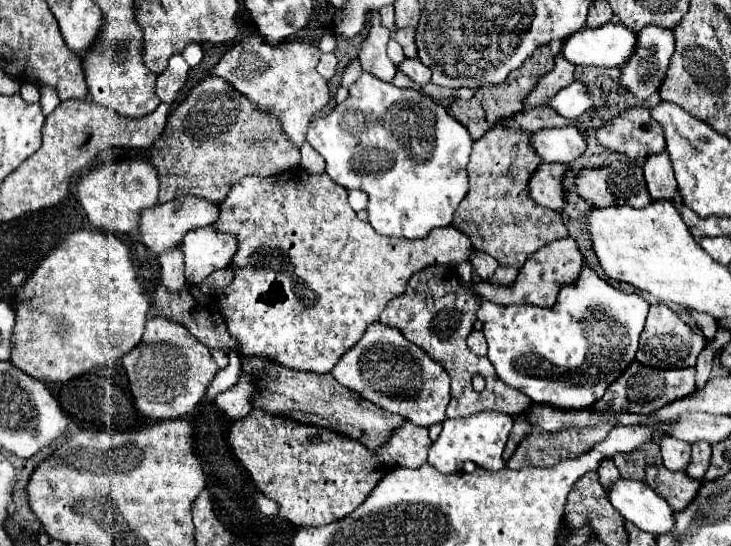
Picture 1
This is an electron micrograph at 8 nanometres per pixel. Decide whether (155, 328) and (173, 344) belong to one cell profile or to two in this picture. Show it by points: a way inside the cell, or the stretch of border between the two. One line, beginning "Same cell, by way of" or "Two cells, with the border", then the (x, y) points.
Same cell, by way of (174, 339)

